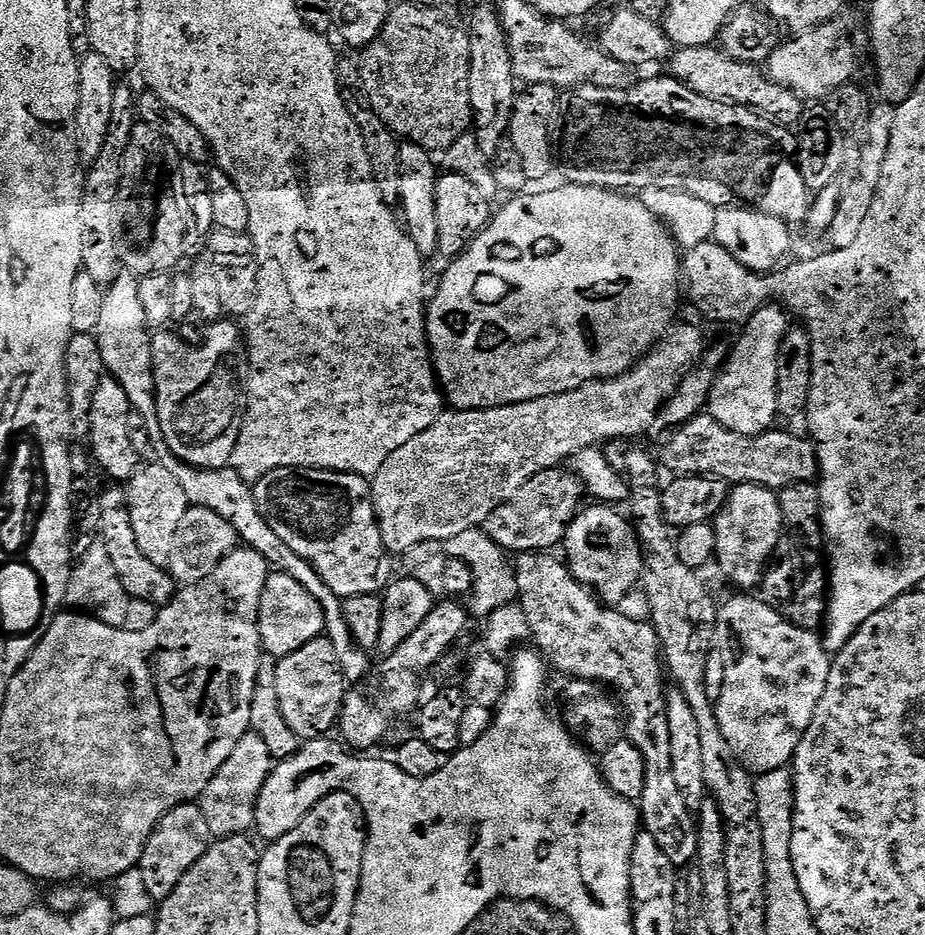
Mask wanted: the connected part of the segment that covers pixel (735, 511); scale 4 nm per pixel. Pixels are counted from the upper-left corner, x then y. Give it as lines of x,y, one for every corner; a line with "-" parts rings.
737,484
729,491
728,500
724,508
714,521
716,530
716,555
715,563
720,563
724,576
732,584
737,584
737,589
752,590
759,585
764,576
764,570
773,559
772,551
782,540
782,525
780,514
780,497
771,488
763,488
757,484

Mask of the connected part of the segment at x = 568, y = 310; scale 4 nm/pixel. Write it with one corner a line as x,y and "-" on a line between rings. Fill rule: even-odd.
564,184
561,188
548,188
545,192
529,191
527,194
513,195
509,199
508,205
504,209
497,211
488,225
473,238
467,250
461,256
455,257
452,264
444,272
444,277
440,280
440,285
434,288
430,296
430,303
426,308
426,319
428,321
428,346
432,350
432,362
438,377
438,383
446,397
447,403
453,409
463,410
465,408
496,408
499,404
517,404
518,402
530,402
534,398
546,398
554,394
569,392
575,388
580,388
583,384
590,384
595,380
609,380
612,376
621,376
624,372
629,372
637,362
648,355
653,346
664,337
664,333
673,327
677,319
676,311
680,308
680,296
682,300
682,252
667,225
660,221
636,196
623,196
620,192
611,192
608,188
595,188
592,184

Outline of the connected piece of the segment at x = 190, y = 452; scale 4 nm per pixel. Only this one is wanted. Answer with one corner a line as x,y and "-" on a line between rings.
224,318
219,322
213,323
210,328
210,345
202,343
197,348
191,348
190,345
181,342
179,335
168,333
168,330
160,330
152,336
152,377
156,383
156,413
158,414
158,422
162,426
162,434
164,440
168,444
168,449
172,451
173,456
180,461
181,464
187,464
190,468
206,469
206,468
227,468
232,463
232,455
234,454
234,446
240,437
240,428
244,425
244,414
246,411
246,340
242,335
242,328
239,323
233,322
231,319

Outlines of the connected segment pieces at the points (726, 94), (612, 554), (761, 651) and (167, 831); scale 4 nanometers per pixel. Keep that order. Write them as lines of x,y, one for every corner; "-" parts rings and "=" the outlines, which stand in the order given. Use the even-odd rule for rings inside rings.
703,44
689,48
677,47
666,64
673,80
685,84
699,96
720,100
724,104
737,104
740,108
752,111
775,120
777,124
794,126
806,110
806,104
789,88
783,88
769,80
767,75
755,64
743,64
721,52
719,47
=
585,507
568,527
562,548
568,551
566,563
573,576
585,586
596,584
599,599
605,605
616,606
632,587
637,587
641,573
640,546
631,523
625,517
623,520
615,507
592,507
596,508
=
736,595
740,596
732,596
721,604
719,601
714,616
714,628
728,632
729,636
723,649
724,685
714,707
722,738
726,738
728,751
735,763
749,774
763,774
791,765
798,742
802,742
802,734
806,734
814,718
822,690
826,690
826,678
830,678
832,661
816,632
807,632
794,626
788,621
787,615
766,606
755,595
=
189,802
171,808
150,834
138,865
142,870
142,879
146,882
146,891
150,894
150,898
154,902
159,902
174,894
174,886
178,886
178,882
186,878
190,866
194,866
194,862
198,862
198,858
206,854
206,850
213,842
212,831
199,803

